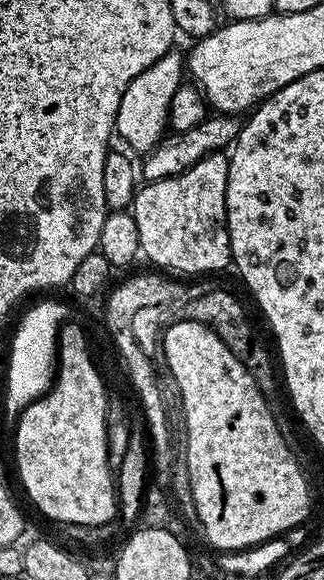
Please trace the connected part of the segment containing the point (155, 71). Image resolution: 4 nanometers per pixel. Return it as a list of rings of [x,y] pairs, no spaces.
[[[171,52],[160,56],[156,64],[144,68],[144,72],[140,72],[140,76],[133,78],[128,88],[124,88],[124,96],[120,96],[120,108],[116,112],[114,129],[117,137],[122,137],[131,146],[131,151],[149,152],[167,133],[172,96],[176,96],[176,88],[183,85],[183,82],[183,55],[181,58],[178,52]]]

